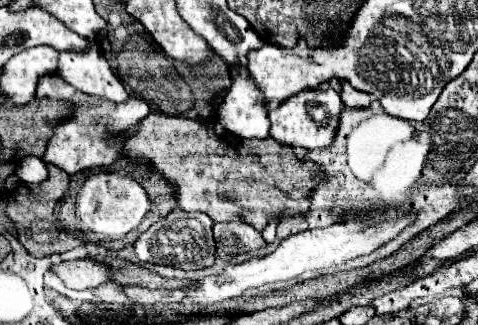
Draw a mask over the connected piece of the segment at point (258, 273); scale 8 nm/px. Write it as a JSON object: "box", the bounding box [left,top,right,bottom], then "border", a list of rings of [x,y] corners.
{"box":[186,210,416,306],"border":[[[408,210],[400,214],[394,222],[380,222],[376,226],[366,226],[362,222],[350,220],[350,222],[338,222],[328,228],[316,228],[316,230],[306,230],[300,234],[294,234],[278,244],[278,248],[264,256],[264,258],[254,258],[238,266],[226,266],[226,270],[218,276],[206,276],[204,280],[196,282],[192,288],[186,292],[186,300],[198,306],[208,306],[216,304],[222,300],[230,298],[240,298],[248,288],[272,284],[278,280],[292,280],[304,272],[316,272],[316,270],[326,270],[338,264],[344,264],[348,260],[354,260],[358,256],[372,254],[376,248],[388,244],[394,240],[406,226],[410,226],[416,220],[416,212]]]}

